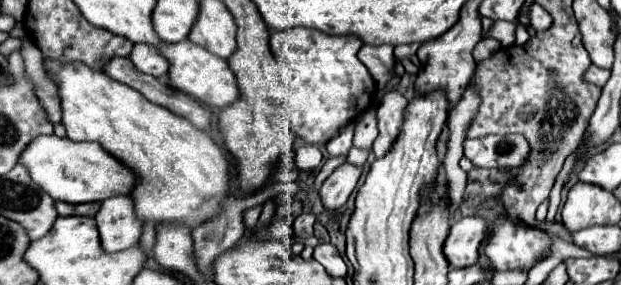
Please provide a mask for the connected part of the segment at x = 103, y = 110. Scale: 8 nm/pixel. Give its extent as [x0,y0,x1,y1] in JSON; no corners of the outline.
[44,59,228,227]

